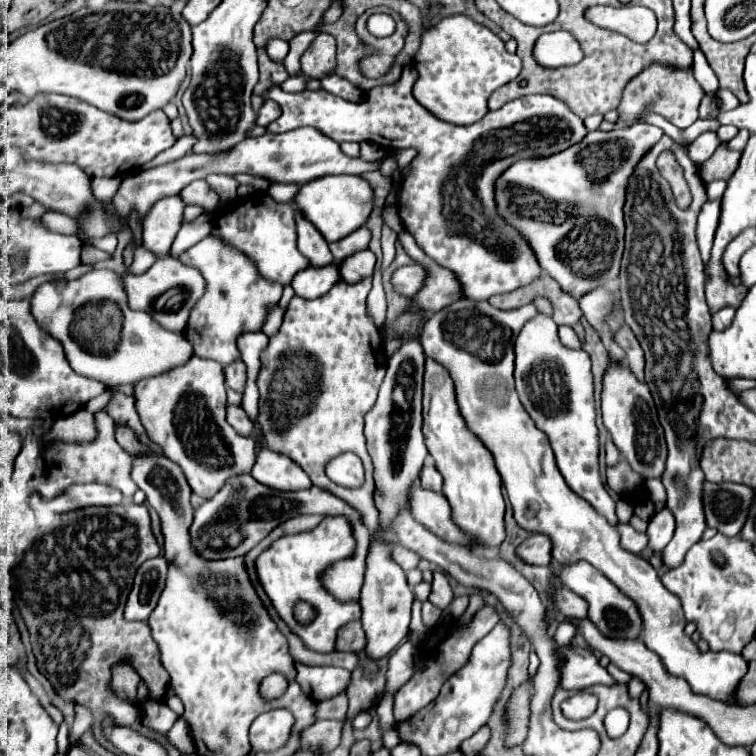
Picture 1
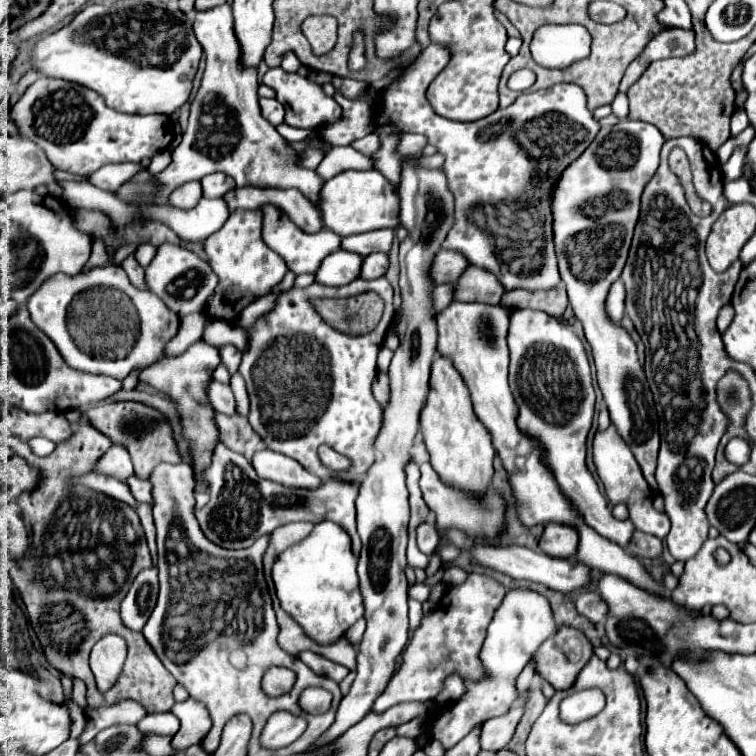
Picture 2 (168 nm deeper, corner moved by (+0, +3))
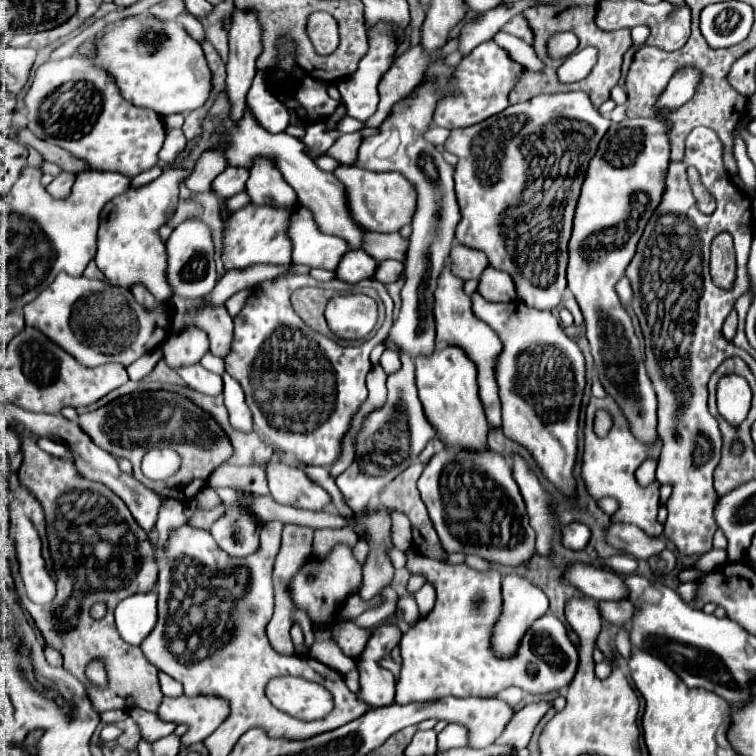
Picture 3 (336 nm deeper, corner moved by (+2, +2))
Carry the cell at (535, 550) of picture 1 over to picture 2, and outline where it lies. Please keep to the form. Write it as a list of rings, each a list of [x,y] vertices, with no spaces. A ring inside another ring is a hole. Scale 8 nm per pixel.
[[[551,522],[545,526],[539,548],[549,556],[571,558],[571,556],[575,556],[577,544],[579,544],[579,534],[575,532],[575,528],[571,528],[567,524]]]

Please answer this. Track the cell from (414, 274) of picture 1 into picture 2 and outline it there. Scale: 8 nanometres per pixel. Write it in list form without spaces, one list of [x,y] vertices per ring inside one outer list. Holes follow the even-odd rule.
[[[441,250],[435,256],[435,262],[431,266],[431,278],[435,284],[447,284],[459,280],[459,276],[467,270],[467,258],[459,256],[455,250]]]

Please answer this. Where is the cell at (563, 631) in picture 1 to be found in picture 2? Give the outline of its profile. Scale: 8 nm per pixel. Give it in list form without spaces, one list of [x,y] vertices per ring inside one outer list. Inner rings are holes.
[[[527,588],[509,590],[493,614],[493,620],[487,628],[487,638],[481,648],[481,662],[491,678],[481,682],[467,682],[465,684],[467,694],[459,702],[447,706],[445,710],[437,710],[431,716],[433,738],[439,740],[443,748],[449,750],[483,720],[489,720],[493,716],[503,716],[517,698],[515,678],[531,660],[533,652],[543,644],[543,640],[555,634],[555,628],[557,624],[551,616],[549,600],[543,594]]]

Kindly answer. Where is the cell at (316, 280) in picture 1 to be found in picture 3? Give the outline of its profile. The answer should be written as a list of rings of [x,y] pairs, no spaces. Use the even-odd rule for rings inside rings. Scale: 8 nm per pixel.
[[[351,249],[341,257],[341,261],[335,269],[335,275],[337,275],[337,279],[341,279],[345,283],[359,283],[363,279],[373,277],[375,265],[377,265],[377,261],[373,257],[369,257],[365,251]]]

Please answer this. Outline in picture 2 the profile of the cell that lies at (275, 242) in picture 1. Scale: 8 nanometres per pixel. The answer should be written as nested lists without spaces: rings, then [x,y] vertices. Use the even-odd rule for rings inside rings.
[[[263,206],[261,210],[263,210],[263,216],[265,216],[265,220],[263,220],[263,240],[265,240],[265,244],[271,250],[275,250],[279,256],[283,256],[283,260],[287,262],[287,268],[293,270],[295,274],[317,272],[323,258],[329,256],[331,252],[339,250],[341,238],[335,232],[331,232],[329,228],[321,228],[315,234],[307,234],[295,222],[291,222],[285,212],[279,212],[279,208]]]

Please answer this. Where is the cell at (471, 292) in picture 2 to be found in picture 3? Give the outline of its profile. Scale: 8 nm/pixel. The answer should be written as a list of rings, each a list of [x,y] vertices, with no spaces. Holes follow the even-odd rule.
[[[487,267],[481,273],[477,293],[487,301],[513,301],[513,299],[517,299],[513,279],[507,273],[497,271],[493,267]]]

